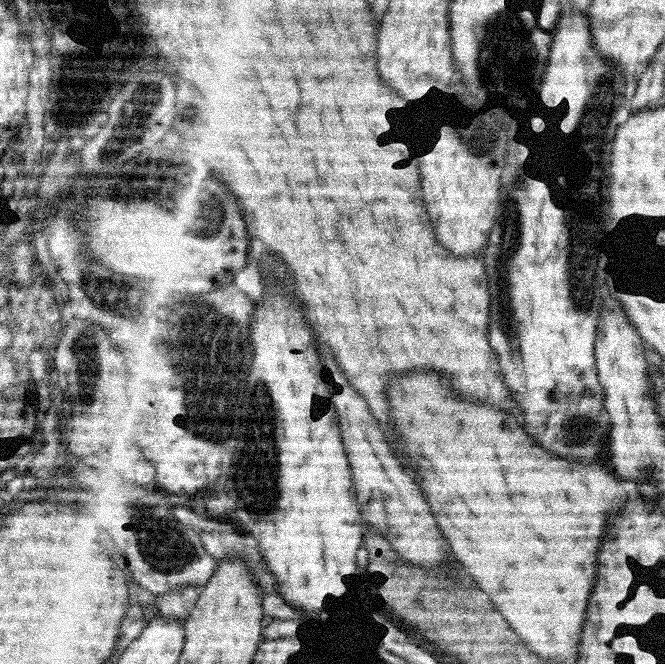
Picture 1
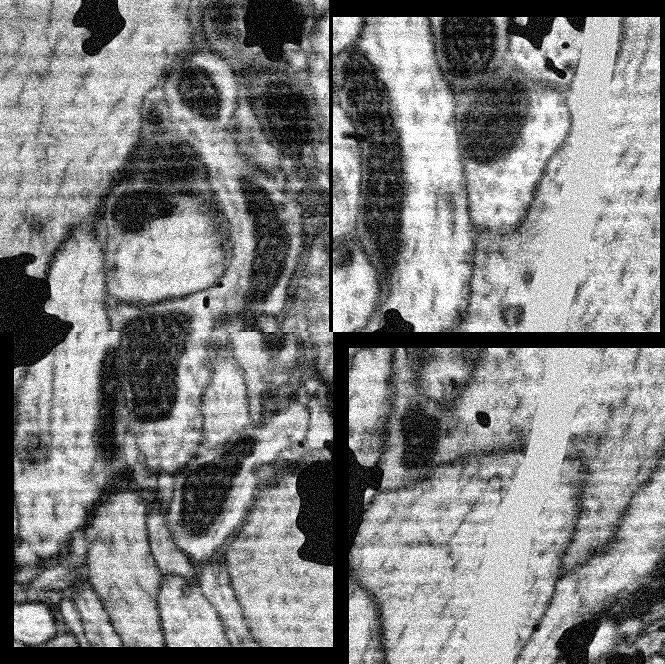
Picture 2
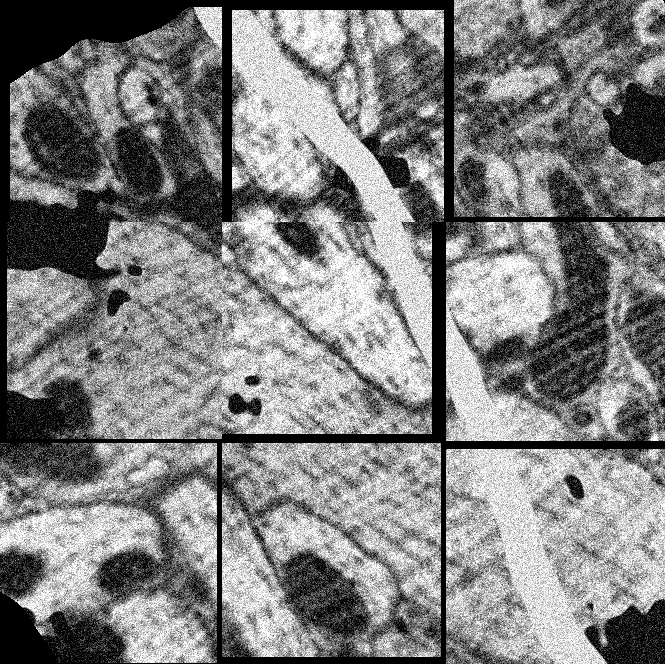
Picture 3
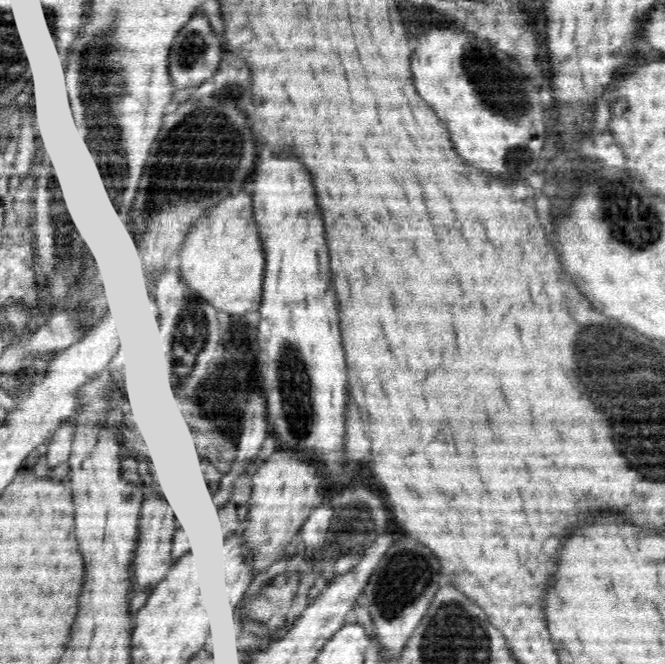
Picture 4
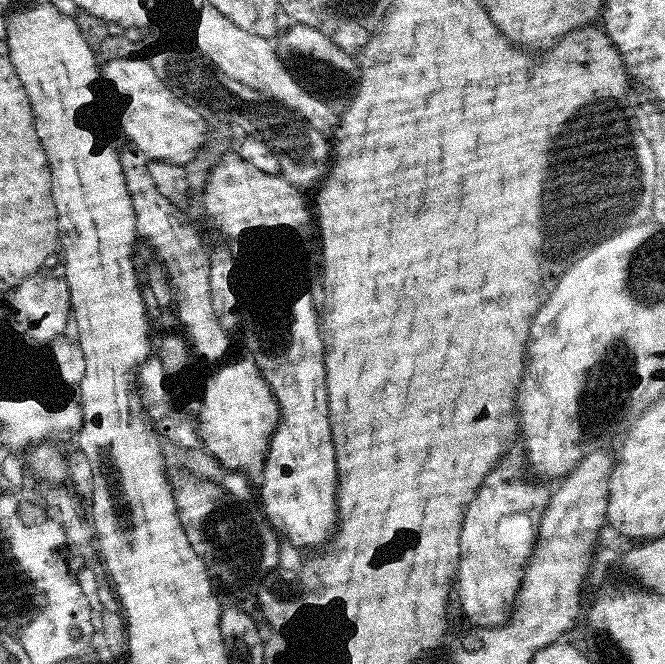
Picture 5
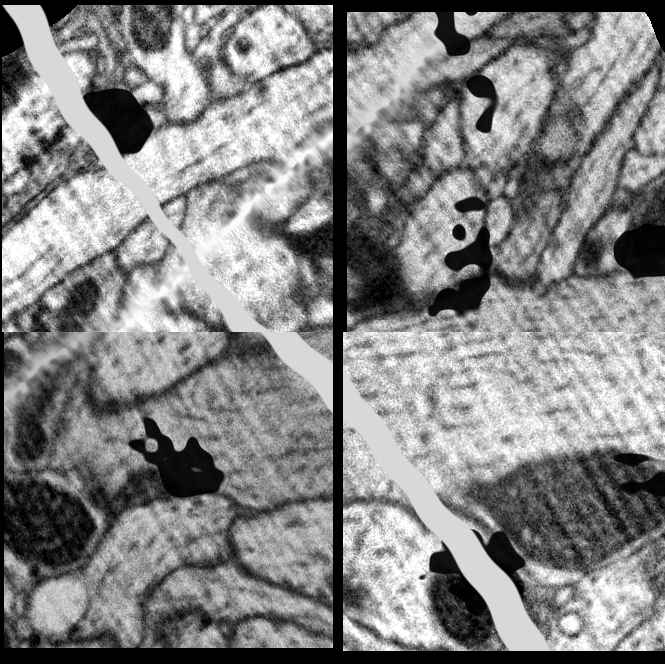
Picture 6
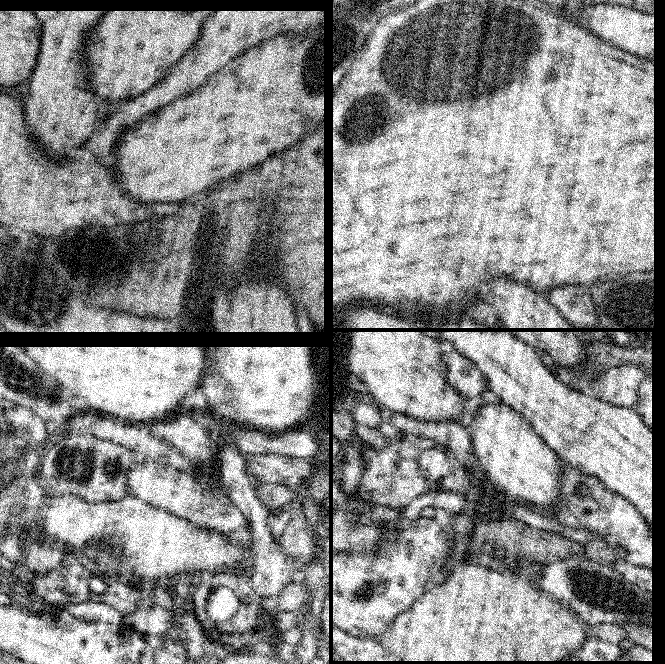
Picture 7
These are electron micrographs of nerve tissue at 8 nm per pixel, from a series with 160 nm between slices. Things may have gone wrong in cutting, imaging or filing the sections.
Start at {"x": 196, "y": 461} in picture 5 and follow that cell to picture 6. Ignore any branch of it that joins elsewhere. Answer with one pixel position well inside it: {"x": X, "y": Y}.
{"x": 141, "y": 281}

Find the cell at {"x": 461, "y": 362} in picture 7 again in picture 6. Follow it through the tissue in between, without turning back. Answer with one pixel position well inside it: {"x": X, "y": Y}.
{"x": 499, "y": 217}

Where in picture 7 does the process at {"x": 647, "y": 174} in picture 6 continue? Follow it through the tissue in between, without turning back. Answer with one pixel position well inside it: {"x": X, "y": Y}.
{"x": 619, "y": 387}

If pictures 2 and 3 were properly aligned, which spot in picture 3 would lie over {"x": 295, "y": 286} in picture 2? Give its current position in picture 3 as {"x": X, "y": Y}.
{"x": 626, "y": 201}

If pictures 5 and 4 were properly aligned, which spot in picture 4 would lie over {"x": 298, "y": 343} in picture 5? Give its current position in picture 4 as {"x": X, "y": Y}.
{"x": 313, "y": 322}

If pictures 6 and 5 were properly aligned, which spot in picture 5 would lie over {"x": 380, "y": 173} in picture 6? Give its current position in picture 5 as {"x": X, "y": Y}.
{"x": 200, "y": 262}

